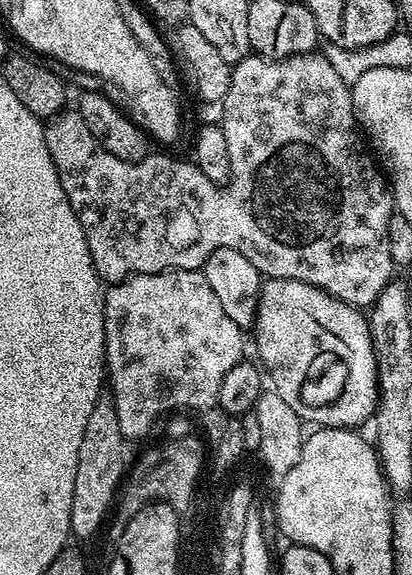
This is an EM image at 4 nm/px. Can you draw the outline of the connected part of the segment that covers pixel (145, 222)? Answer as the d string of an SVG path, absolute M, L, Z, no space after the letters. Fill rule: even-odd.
M251 53L246 58L241 59L239 63L233 64L230 72L230 88L220 104L220 110L223 111L220 125L224 129L224 137L228 137L228 153L230 154L230 178L225 186L213 183L208 177L204 177L204 173L198 168L198 164L189 158L186 158L187 160L173 159L170 155L151 153L139 163L120 161L120 157L116 157L103 149L98 138L88 129L88 125L84 125L84 121L78 115L77 110L66 109L61 115L55 115L44 127L48 153L58 170L60 185L64 189L80 225L86 230L88 253L92 253L92 261L99 280L113 285L130 278L132 275L155 275L161 271L173 270L196 271L205 268L208 257L212 257L212 253L216 249L227 247L228 249L236 249L236 253L241 253L243 257L248 257L248 261L252 261L252 265L256 265L256 269L266 279L304 281L353 307L359 309L373 307L386 284L391 282L393 275L390 274L395 274L396 271L392 261L392 253L388 253L388 225L396 213L396 208L391 188L388 186L387 176L383 172L382 175L378 172L378 167L374 164L375 156L373 154L370 156L366 152L365 145L362 144L363 136L360 134L359 124L354 117L354 102L350 99L350 93L351 88L344 80L340 79L339 74L332 69L332 65L322 53L293 55L287 59L265 59L260 54ZM264 159L266 159L266 181L254 179L254 185L266 183L266 191L260 191L262 197L266 193L266 217L264 217L262 209L258 209L256 211L258 217L256 217L256 221L252 221L252 211L248 211L248 201L246 201L248 199L248 185L252 179L252 171L260 169L258 165Z

